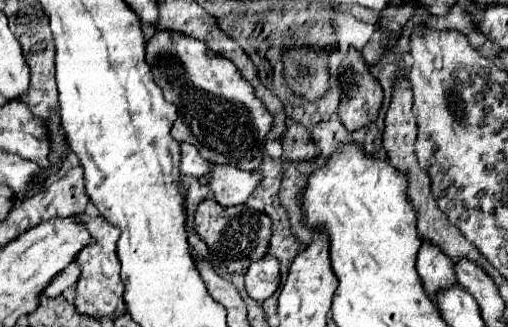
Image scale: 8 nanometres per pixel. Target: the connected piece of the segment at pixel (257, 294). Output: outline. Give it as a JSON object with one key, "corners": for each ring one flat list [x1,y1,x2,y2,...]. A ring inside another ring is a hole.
{"corners":[[265,255,265,259,251,263,245,275,245,287,249,297,257,303,263,303,267,297,271,297,279,287,279,261,271,255]]}

